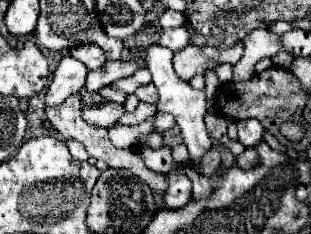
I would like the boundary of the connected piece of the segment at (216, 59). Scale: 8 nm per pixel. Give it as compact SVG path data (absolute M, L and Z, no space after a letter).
M188 44L184 50L178 50L174 54L174 70L182 80L190 80L196 74L202 74L204 70L218 66L218 64L229 63L236 64L244 54L244 46L236 44L232 48L226 50L216 50L212 46L204 46L204 48L196 48L192 44Z

